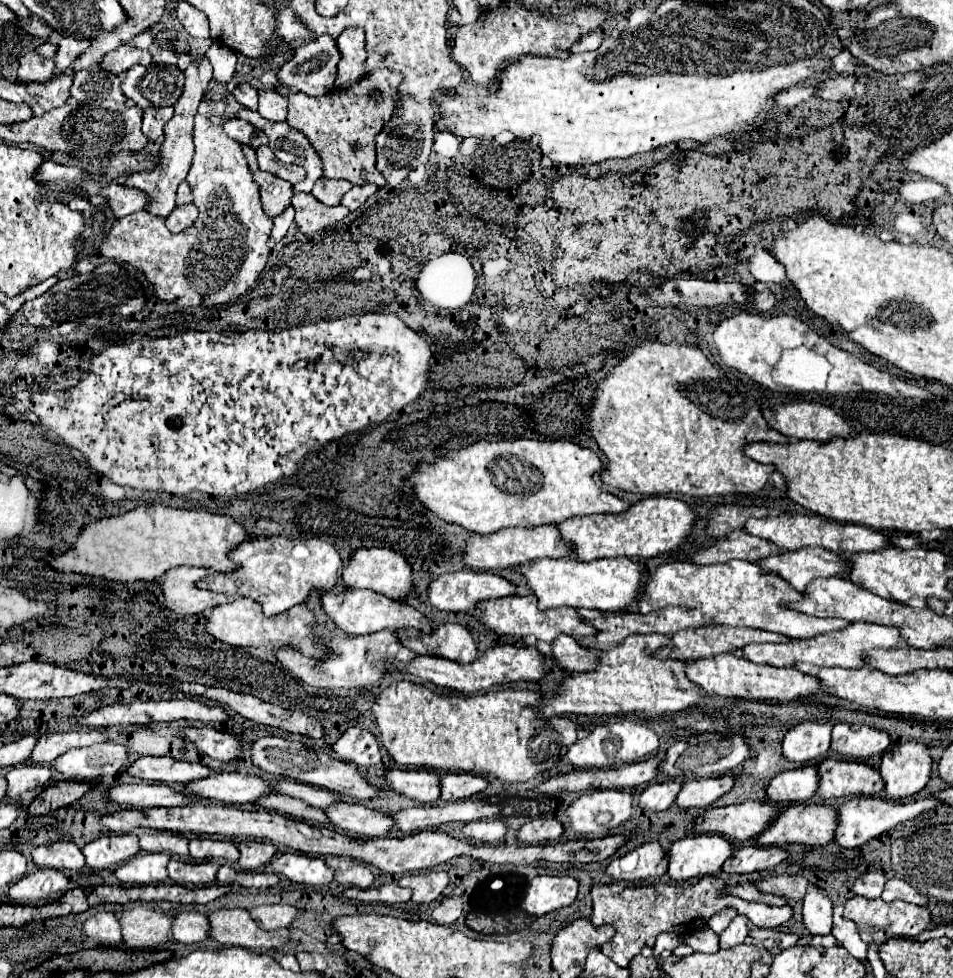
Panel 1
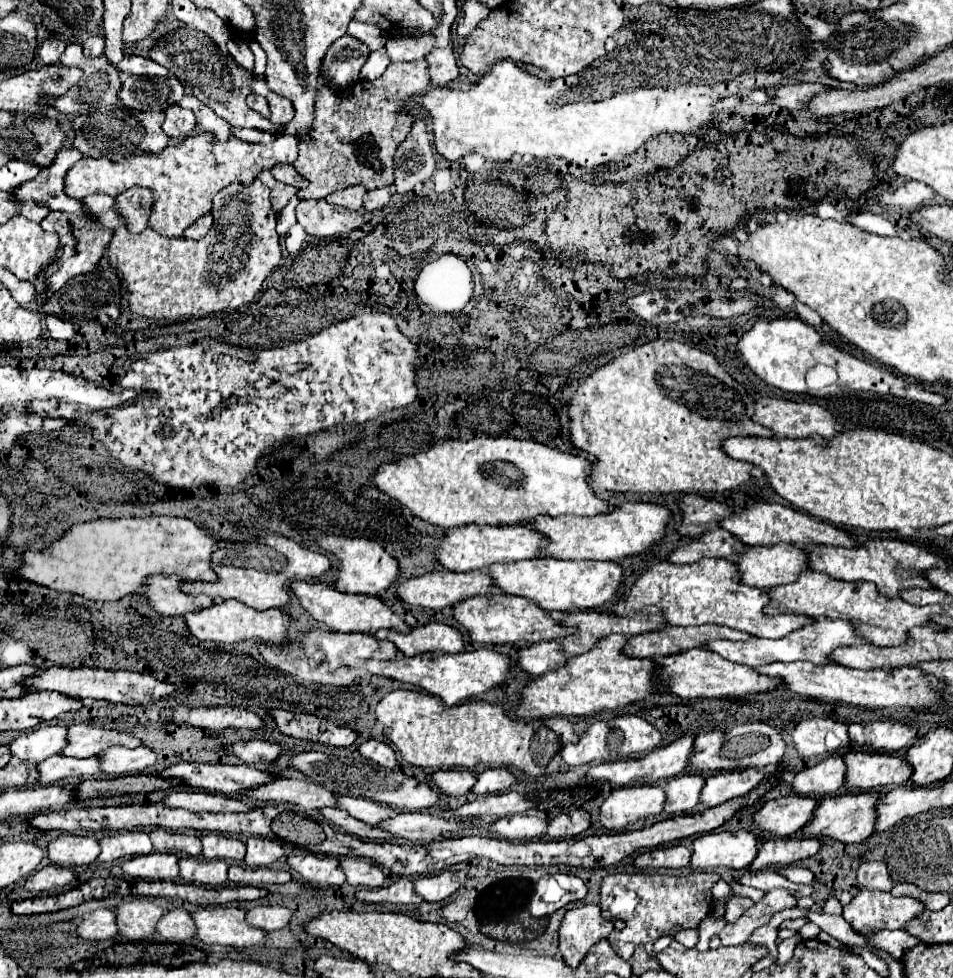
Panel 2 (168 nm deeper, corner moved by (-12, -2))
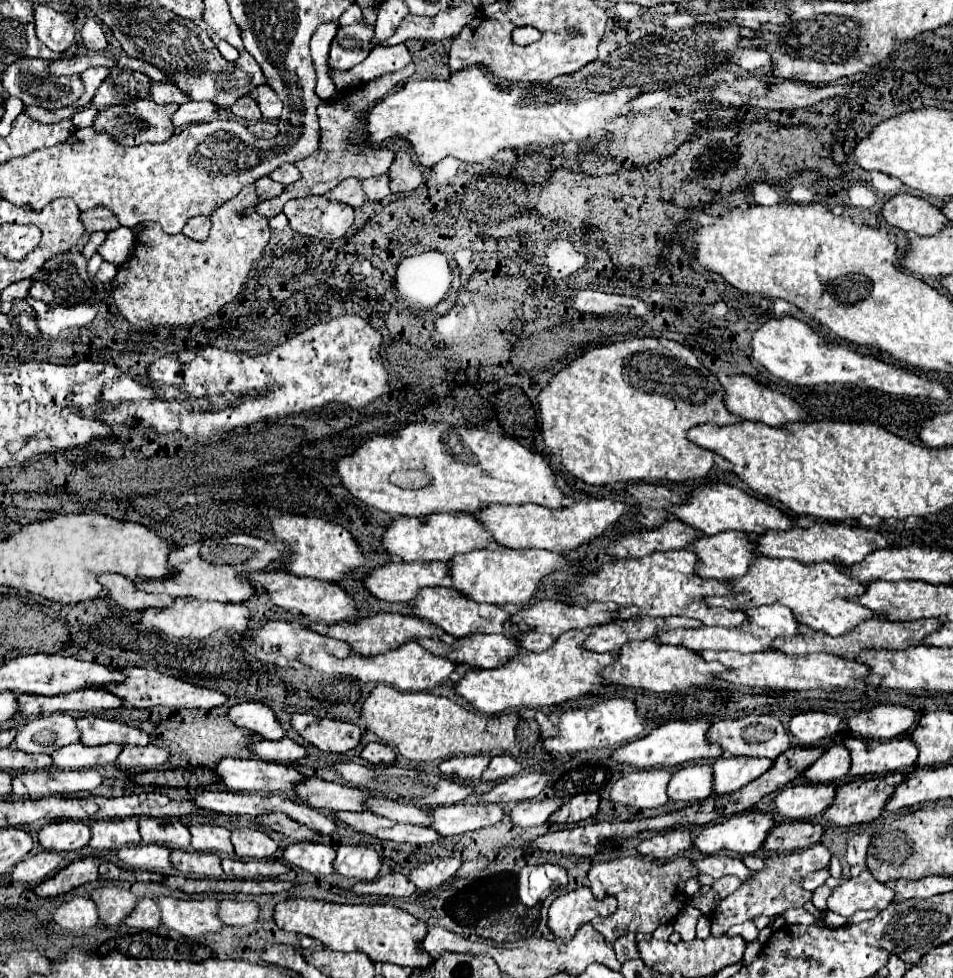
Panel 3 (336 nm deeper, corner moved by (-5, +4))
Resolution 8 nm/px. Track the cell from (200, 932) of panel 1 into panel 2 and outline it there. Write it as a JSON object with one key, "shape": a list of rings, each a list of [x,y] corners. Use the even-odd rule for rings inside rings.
{"shape":[[[172,909],[158,921],[158,935],[170,943],[190,943],[196,939],[196,925],[186,909]]]}

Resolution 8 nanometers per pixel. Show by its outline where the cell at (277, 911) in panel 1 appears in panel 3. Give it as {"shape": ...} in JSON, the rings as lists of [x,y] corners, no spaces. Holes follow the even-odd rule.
{"shape":[[[223,899],[217,905],[217,917],[223,925],[249,925],[259,917],[259,905],[255,901],[231,901]]]}

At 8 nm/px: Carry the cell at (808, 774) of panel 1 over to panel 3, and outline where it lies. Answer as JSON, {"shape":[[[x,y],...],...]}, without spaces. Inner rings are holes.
{"shape":[[[837,743],[837,745],[831,745],[819,757],[819,761],[813,763],[803,775],[811,783],[835,783],[849,773],[849,765],[851,765],[849,751],[845,749],[843,743]]]}

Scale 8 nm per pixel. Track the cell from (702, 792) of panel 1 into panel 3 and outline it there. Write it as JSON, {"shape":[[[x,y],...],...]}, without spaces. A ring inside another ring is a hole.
{"shape":[[[719,757],[713,763],[713,787],[717,795],[733,793],[757,777],[761,777],[773,765],[771,759],[753,757]]]}

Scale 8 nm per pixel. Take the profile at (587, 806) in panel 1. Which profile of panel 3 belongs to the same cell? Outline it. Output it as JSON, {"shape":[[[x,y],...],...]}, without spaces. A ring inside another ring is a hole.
{"shape":[[[667,769],[631,771],[613,785],[611,801],[631,805],[637,809],[661,807],[669,801],[667,797],[669,781],[671,781],[671,771]]]}

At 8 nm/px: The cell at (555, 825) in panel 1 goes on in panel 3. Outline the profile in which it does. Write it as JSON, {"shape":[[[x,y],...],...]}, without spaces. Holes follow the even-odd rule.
{"shape":[[[581,793],[569,799],[559,811],[551,815],[551,823],[579,823],[597,815],[599,811],[599,795],[597,793]]]}

